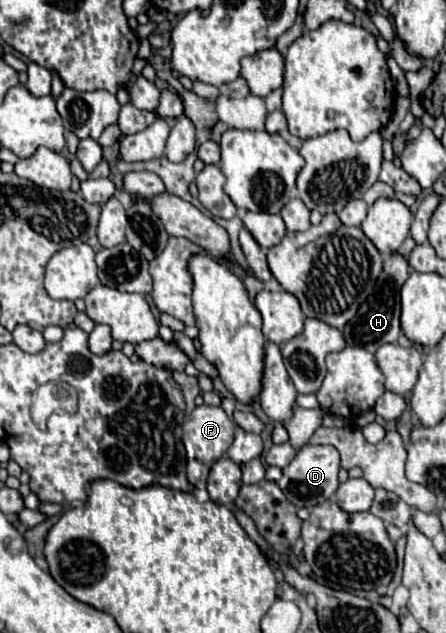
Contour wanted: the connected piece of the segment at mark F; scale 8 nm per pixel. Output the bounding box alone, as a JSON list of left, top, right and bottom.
[182,405,234,472]

